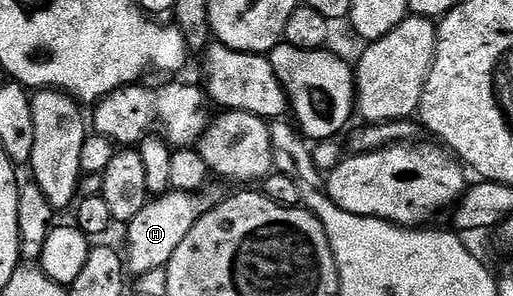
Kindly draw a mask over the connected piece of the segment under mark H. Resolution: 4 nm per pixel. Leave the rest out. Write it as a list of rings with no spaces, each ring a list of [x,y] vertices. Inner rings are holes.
[[[170,190],[159,198],[149,199],[145,208],[134,219],[128,221],[126,225],[126,231],[128,231],[126,268],[131,275],[133,272],[136,276],[144,276],[147,272],[158,271],[157,273],[159,273],[161,270],[167,269],[174,250],[178,250],[178,245],[182,243],[182,238],[186,238],[186,234],[190,234],[190,230],[194,230],[194,222],[198,222],[198,218],[204,216],[206,203],[204,204],[202,197],[203,195],[193,194],[191,192]]]

